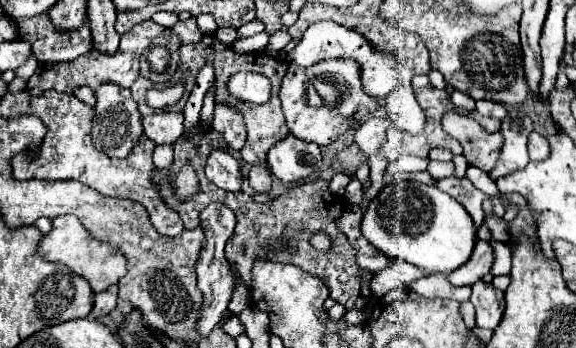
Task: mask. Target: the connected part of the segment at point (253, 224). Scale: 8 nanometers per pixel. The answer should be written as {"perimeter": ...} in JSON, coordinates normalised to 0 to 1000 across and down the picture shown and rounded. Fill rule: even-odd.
{"perimeter":[[[345,351],[339,362],[339,385],[328,397],[314,391],[300,414],[300,425],[304,425],[304,460],[300,466],[307,466],[307,471],[314,471],[318,460],[335,466],[335,483],[342,489],[342,506],[349,523],[349,557],[342,557],[342,569],[332,569],[328,580],[307,580],[307,569],[300,569],[300,557],[293,557],[293,569],[286,575],[286,592],[304,603],[314,621],[321,655],[342,649],[349,603],[366,580],[387,580],[394,598],[401,598],[411,621],[411,655],[408,655],[408,672],[394,695],[391,741],[405,764],[405,787],[432,833],[436,833],[439,759],[446,747],[470,747],[470,753],[491,753],[491,759],[512,753],[530,782],[550,787],[554,799],[564,799],[564,810],[571,810],[575,856],[585,862],[589,874],[595,874],[599,885],[620,885],[630,856],[644,851],[641,810],[644,810],[648,787],[641,787],[637,776],[620,764],[616,713],[606,701],[602,678],[582,644],[582,632],[589,632],[599,615],[599,603],[606,598],[606,580],[599,575],[599,563],[578,557],[571,546],[568,517],[547,517],[547,523],[512,534],[498,557],[484,563],[481,575],[453,586],[453,580],[443,580],[439,563],[429,552],[391,552],[359,517],[352,483],[356,483],[363,443],[370,431],[387,431],[387,437],[398,431],[387,391],[380,379],[373,379],[366,362]],[[550,667],[568,667],[571,678],[578,678],[578,718],[571,718],[571,730],[557,730],[554,718],[540,713],[536,684]]]}

